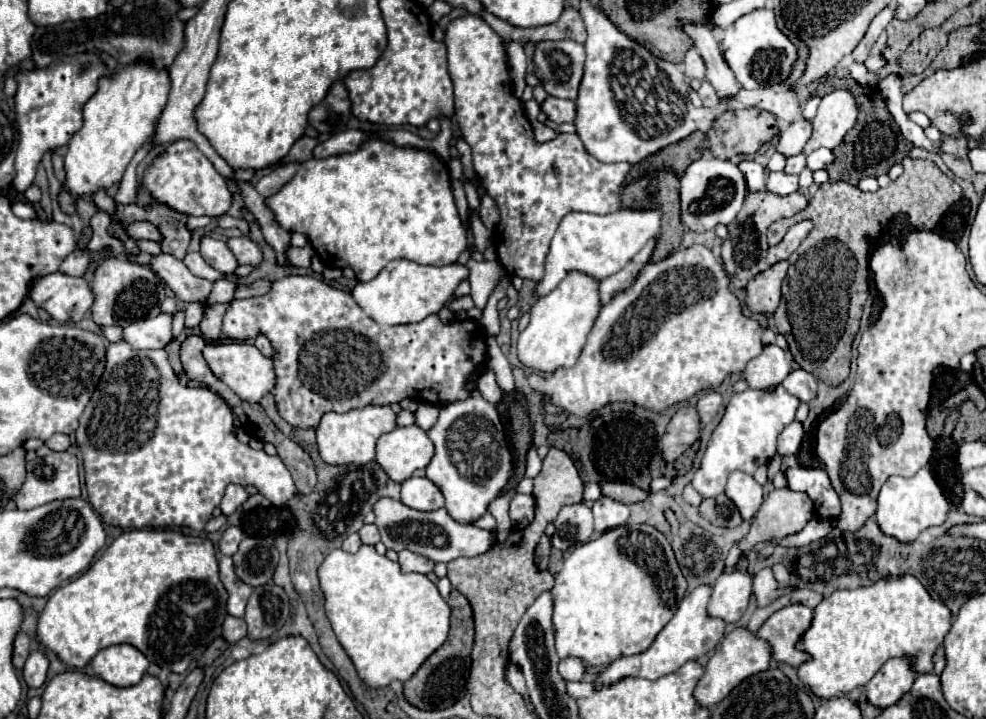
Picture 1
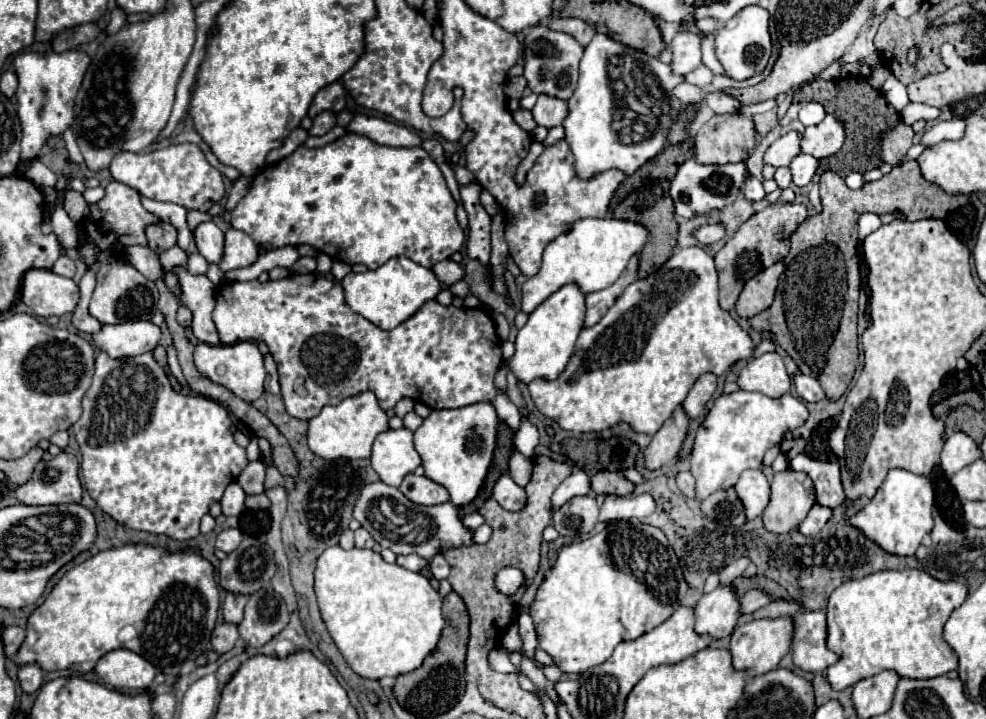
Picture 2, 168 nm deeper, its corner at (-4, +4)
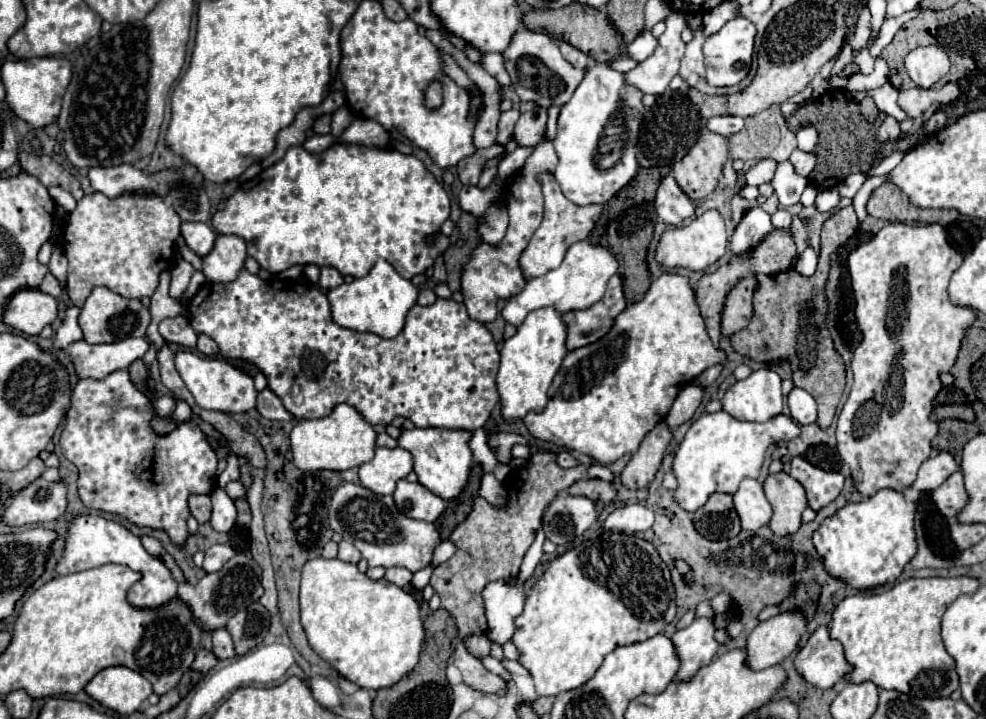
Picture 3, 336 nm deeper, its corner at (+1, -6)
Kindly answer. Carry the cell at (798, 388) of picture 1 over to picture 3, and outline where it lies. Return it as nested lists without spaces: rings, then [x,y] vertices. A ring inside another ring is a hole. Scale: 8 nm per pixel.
[[[794,387],[788,395],[788,407],[798,425],[810,425],[816,421],[816,401],[808,391]]]

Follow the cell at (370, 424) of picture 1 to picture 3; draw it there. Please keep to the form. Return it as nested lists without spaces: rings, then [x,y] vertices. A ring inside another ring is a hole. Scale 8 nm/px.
[[[338,405],[328,417],[302,419],[290,431],[290,449],[294,465],[302,471],[346,471],[368,463],[376,449],[376,431],[362,419],[362,415],[350,405]]]

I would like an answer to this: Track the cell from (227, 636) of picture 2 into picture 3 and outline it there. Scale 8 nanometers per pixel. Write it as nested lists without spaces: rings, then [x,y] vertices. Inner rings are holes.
[[[200,649],[200,651],[196,653],[196,659],[194,659],[194,663],[192,663],[190,669],[192,669],[192,671],[198,671],[198,673],[208,673],[216,663],[218,663],[218,659],[214,657],[212,651]]]

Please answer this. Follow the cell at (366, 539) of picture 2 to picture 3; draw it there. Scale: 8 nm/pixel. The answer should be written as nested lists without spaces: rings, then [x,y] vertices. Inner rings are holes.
[[[340,541],[338,543],[338,559],[348,561],[348,563],[358,563],[360,561],[360,551],[352,543]]]

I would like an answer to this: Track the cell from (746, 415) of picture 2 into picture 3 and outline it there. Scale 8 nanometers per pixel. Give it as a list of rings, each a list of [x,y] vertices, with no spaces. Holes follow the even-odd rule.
[[[726,411],[702,413],[702,417],[690,425],[674,455],[672,473],[678,481],[674,501],[686,511],[696,511],[706,503],[712,493],[734,495],[742,479],[758,479],[766,449],[770,445],[790,441],[798,435],[800,427],[786,415],[776,415],[766,423],[746,423],[734,419]]]

